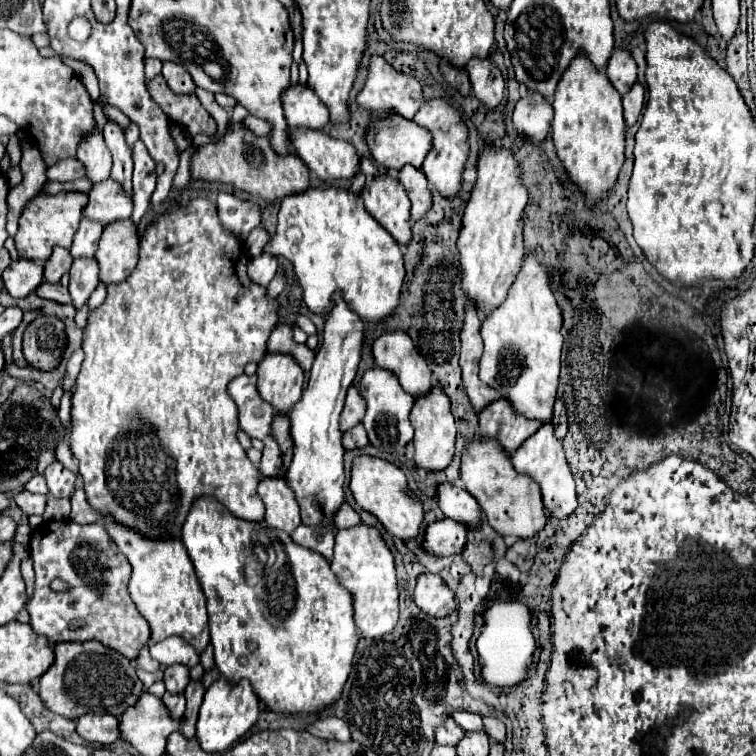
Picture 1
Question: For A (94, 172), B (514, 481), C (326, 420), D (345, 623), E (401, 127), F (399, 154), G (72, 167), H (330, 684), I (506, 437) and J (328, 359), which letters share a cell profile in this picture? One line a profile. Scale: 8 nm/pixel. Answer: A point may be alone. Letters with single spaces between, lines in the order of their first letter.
A
B
C J
D H
E F
G
I

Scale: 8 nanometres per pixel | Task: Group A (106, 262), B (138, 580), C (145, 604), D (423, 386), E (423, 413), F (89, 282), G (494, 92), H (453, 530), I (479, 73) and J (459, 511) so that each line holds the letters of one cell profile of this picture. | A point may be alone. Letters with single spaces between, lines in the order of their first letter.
A
B C
D
E
F
G I
H
J

